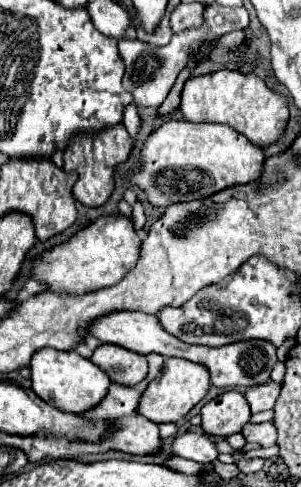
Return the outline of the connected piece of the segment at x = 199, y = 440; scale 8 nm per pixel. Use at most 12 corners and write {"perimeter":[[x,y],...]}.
{"perimeter":[[206,433],[176,435],[172,451],[198,463],[218,457],[214,439]]}

